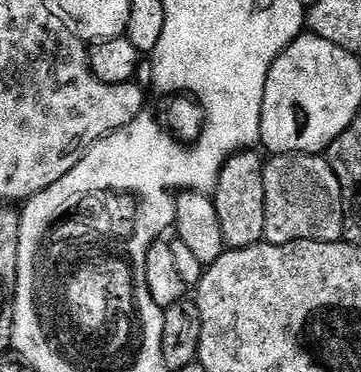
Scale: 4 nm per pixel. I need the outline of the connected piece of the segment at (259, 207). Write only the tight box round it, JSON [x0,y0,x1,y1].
[214,149,266,248]

